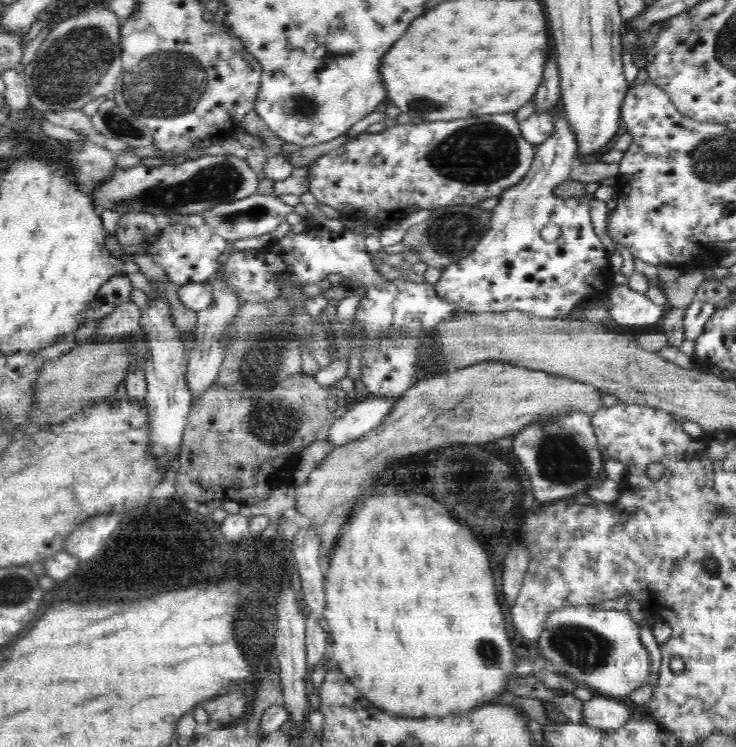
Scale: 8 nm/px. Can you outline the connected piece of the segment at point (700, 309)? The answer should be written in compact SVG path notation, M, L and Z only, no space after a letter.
M694 299L692 304L686 308L683 318L685 342L680 346L682 352L690 352L695 349L696 340L703 335L704 327L712 315L715 315L716 305L701 302Z

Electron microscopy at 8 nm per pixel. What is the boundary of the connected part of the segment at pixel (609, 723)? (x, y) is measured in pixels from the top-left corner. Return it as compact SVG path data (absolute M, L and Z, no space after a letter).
M595 694L584 702L581 709L581 722L602 731L615 731L630 720L632 712L624 702L614 697Z

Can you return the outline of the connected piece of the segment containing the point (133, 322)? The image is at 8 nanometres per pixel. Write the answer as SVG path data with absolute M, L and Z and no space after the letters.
M132 301L119 305L97 324L97 342L119 340L133 334L140 326L140 310Z

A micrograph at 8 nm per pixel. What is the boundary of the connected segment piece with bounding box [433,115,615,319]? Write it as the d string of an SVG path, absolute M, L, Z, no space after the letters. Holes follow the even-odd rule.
M554 115L552 136L535 147L534 162L526 178L497 196L498 204L491 210L493 216L490 228L476 242L473 255L450 263L442 269L440 280L433 286L444 301L455 302L456 306L471 313L521 311L540 316L541 319L560 319L578 307L593 304L600 295L609 295L615 276L608 257L610 246L595 232L589 212L590 199L565 199L553 193L554 188L567 181L570 171L578 165L576 139L566 118ZM550 222L561 230L561 235L552 242L544 240L540 235L542 228Z

